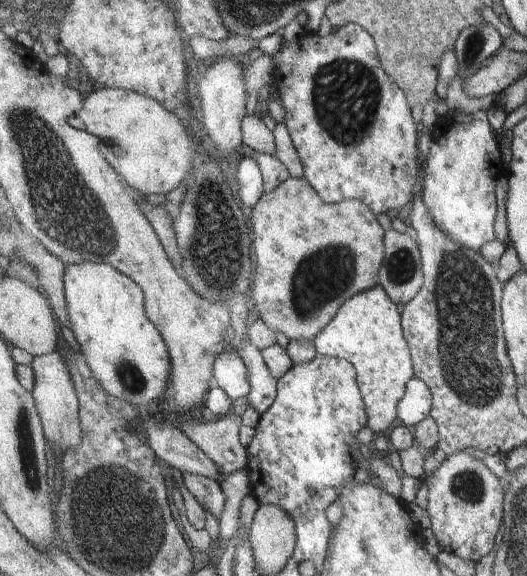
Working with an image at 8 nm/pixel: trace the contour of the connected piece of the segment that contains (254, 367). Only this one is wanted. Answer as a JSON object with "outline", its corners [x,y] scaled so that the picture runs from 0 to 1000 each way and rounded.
{"outline":[[[471,594],[454,615],[467,627],[478,679],[469,689],[472,701],[497,722],[518,705],[526,691],[526,658],[514,649],[497,609]]]}

